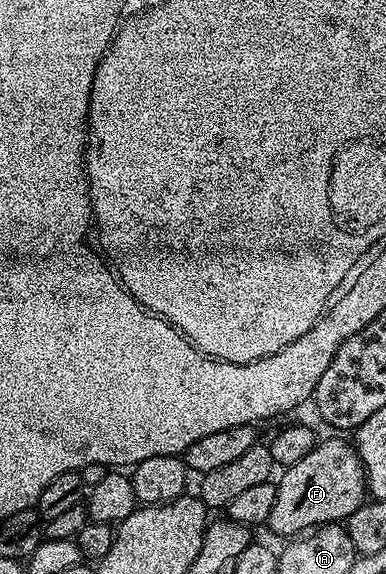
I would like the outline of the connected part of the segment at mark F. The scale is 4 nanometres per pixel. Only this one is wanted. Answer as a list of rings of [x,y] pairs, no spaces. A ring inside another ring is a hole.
[[[326,440],[315,443],[314,449],[300,462],[285,469],[277,477],[276,502],[272,502],[268,528],[278,536],[294,538],[315,528],[344,522],[367,499],[366,472],[353,443]]]

